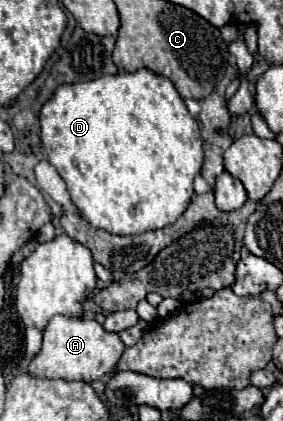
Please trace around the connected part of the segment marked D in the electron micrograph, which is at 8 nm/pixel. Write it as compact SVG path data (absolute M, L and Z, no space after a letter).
M148 69L60 85L40 111L40 129L48 161L64 179L82 217L98 229L112 235L140 235L162 229L176 223L194 195L194 177L200 173L204 161L198 123L188 113L172 81Z

